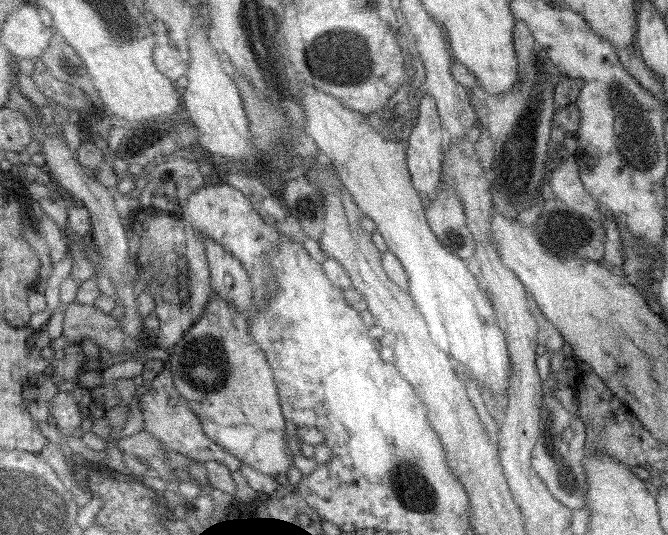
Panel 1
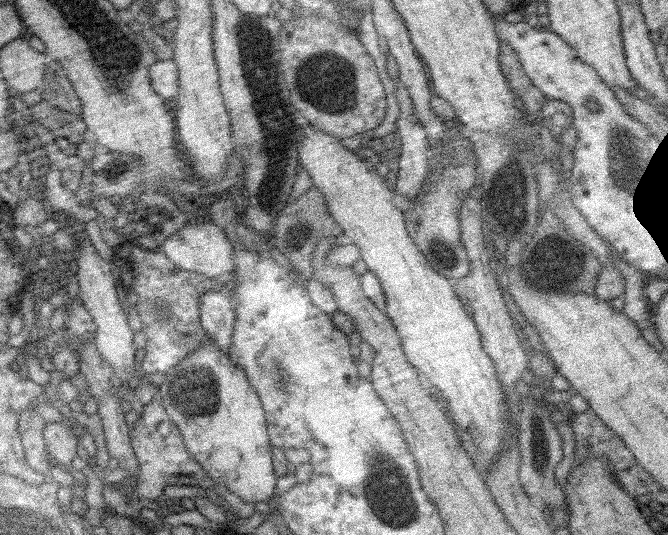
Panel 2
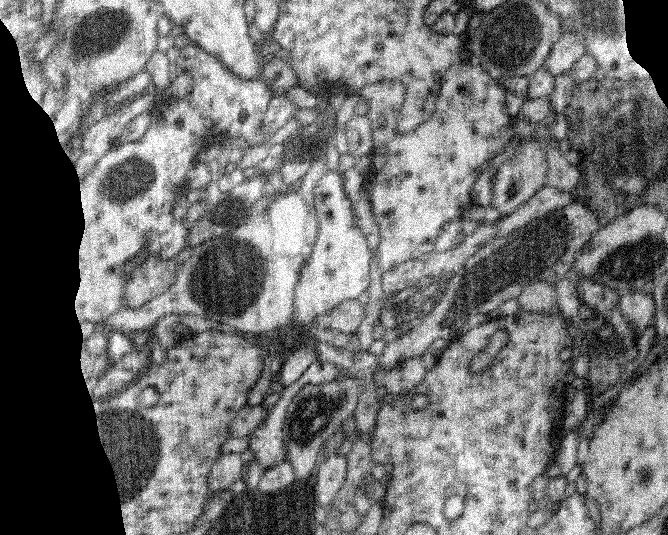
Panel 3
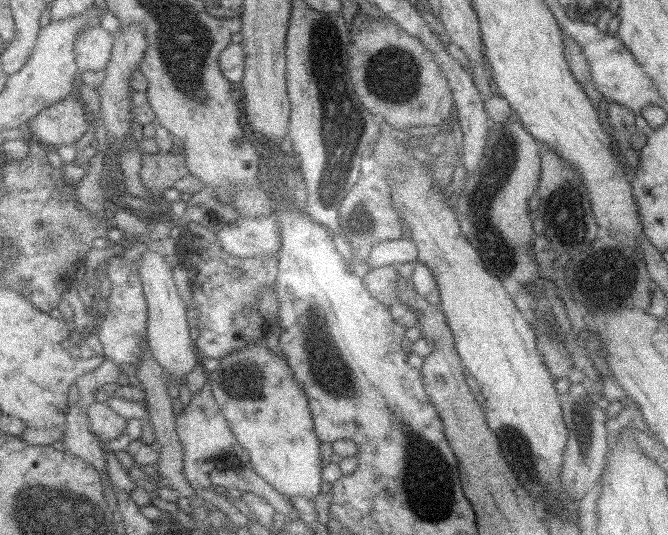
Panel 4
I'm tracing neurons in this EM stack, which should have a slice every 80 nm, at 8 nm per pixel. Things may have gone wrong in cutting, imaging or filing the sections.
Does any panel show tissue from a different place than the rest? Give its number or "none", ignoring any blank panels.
3

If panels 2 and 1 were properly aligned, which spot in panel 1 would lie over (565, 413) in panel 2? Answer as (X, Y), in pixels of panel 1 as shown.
(574, 381)

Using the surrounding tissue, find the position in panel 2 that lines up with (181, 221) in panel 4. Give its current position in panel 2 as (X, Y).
(124, 239)

